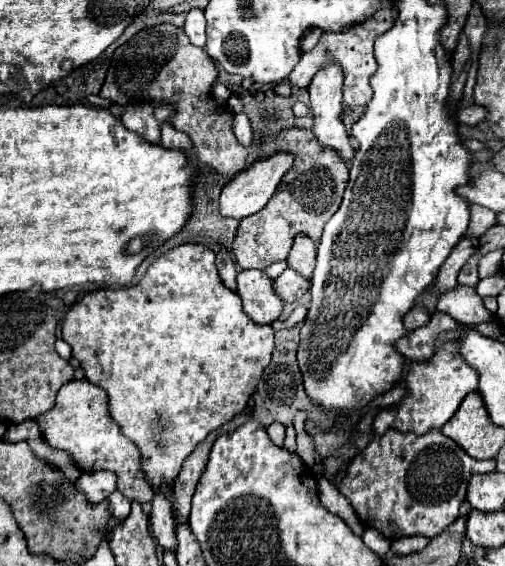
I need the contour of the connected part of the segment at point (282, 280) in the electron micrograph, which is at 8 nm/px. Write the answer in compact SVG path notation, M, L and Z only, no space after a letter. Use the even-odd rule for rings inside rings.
M286 268L276 280L274 280L274 290L282 298L282 302L296 302L304 296L304 292L310 290L310 280L304 276L298 276L292 268Z

